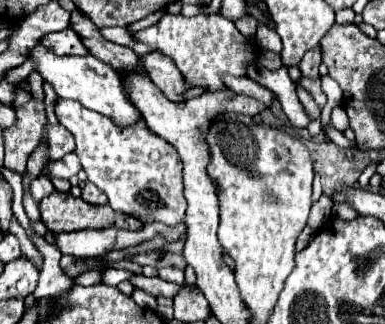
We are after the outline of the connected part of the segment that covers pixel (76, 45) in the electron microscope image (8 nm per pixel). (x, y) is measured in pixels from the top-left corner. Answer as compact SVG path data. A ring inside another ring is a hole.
M61 30L61 32L53 32L45 38L45 46L49 46L49 50L53 50L53 54L63 54L63 56L85 56L89 54L89 50L83 46L81 38L71 30Z

